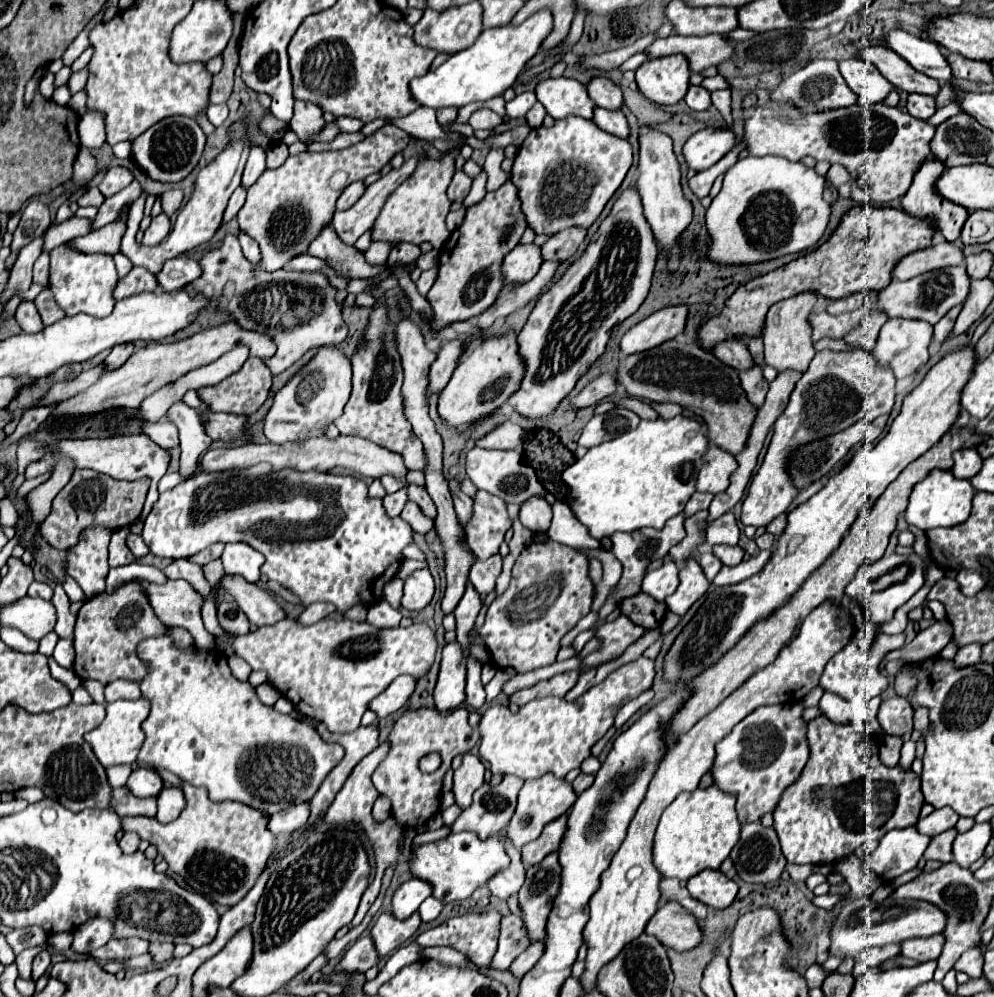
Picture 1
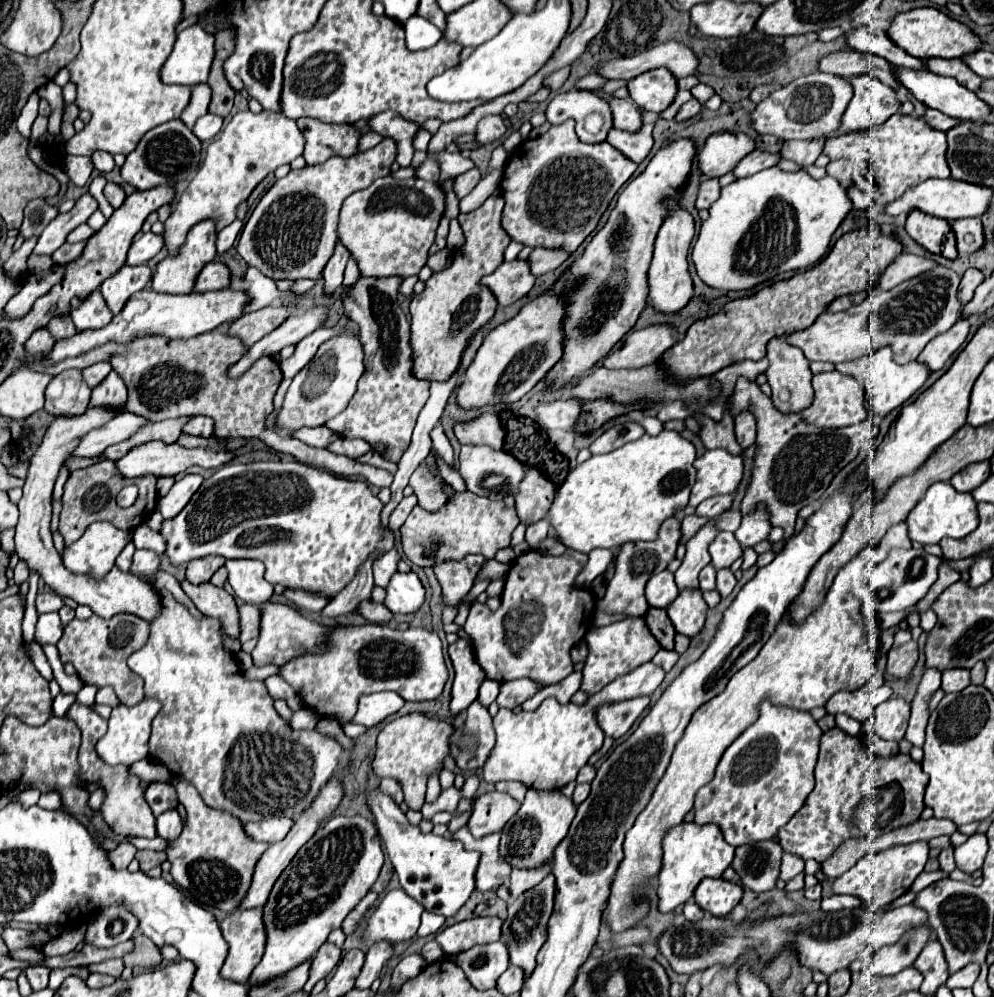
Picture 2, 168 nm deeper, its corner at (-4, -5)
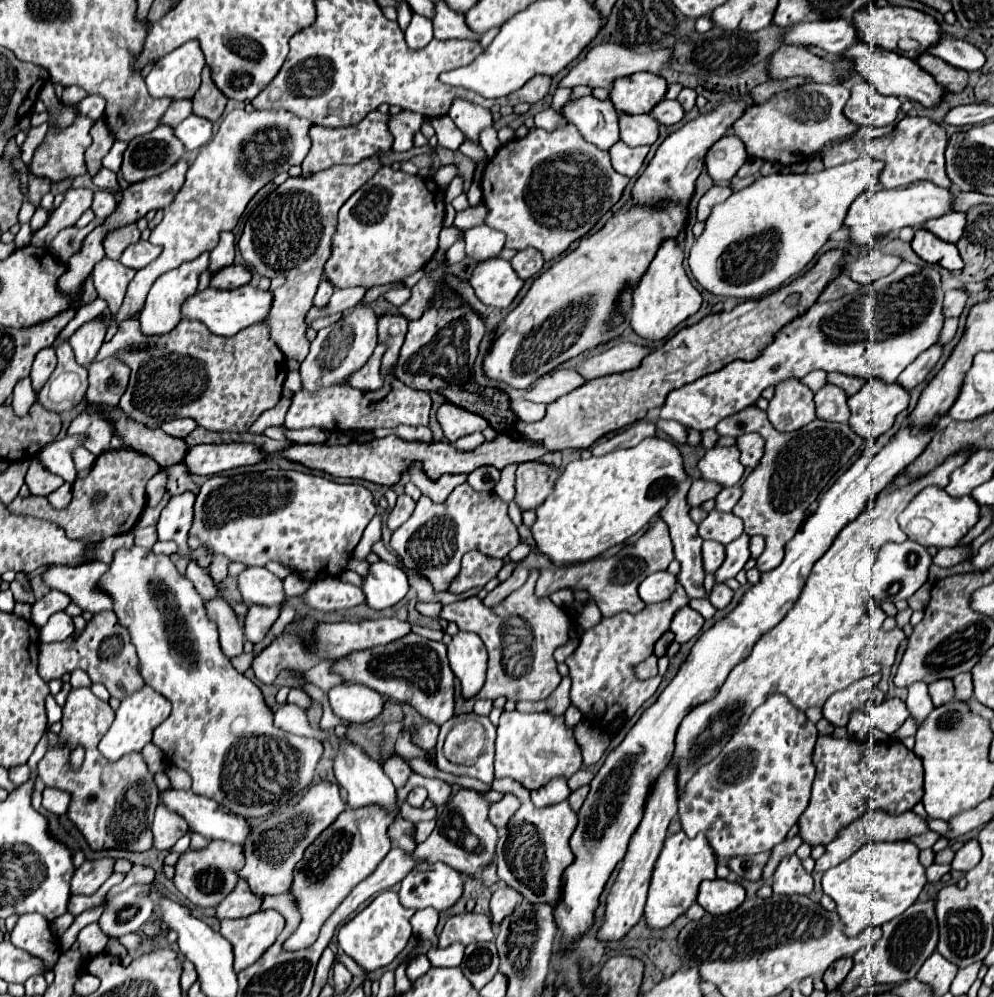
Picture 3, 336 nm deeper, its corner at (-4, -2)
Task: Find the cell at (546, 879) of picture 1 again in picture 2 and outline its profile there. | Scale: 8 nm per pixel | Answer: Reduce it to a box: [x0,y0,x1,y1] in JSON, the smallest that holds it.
[502,874,556,980]

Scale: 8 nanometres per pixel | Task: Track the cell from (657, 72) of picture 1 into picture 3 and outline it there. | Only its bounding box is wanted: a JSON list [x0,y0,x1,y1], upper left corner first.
[610,73,668,113]

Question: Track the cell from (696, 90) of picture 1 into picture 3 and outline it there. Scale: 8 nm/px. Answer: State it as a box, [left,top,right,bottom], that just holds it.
[654,99,684,125]

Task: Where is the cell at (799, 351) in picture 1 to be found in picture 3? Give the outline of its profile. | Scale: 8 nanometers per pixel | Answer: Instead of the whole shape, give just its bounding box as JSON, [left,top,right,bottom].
[766,377,816,431]

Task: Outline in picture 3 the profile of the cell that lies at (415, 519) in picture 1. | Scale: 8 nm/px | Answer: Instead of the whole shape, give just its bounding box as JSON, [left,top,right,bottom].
[390,483,520,591]

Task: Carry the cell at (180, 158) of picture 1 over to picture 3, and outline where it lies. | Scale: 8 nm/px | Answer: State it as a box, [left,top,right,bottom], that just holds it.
[122,125,188,183]

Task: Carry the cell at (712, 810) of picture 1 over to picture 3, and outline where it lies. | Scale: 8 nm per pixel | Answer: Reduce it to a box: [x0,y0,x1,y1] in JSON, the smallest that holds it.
[644,831,716,929]

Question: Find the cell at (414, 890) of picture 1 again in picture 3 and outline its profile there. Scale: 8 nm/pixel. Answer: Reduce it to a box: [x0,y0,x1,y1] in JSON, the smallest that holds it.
[338,891,414,971]

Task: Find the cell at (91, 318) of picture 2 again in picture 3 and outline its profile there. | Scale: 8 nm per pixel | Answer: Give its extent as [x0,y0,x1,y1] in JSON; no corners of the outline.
[68,315,106,365]

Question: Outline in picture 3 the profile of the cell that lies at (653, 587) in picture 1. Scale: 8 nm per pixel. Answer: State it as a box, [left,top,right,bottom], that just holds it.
[638,571,676,603]

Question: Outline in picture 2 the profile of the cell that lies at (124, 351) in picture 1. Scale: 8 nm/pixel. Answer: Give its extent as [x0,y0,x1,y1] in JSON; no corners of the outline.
[88,372,126,410]

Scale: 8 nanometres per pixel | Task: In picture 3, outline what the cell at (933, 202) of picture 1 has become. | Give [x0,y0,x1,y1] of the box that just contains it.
[912,229,964,271]

